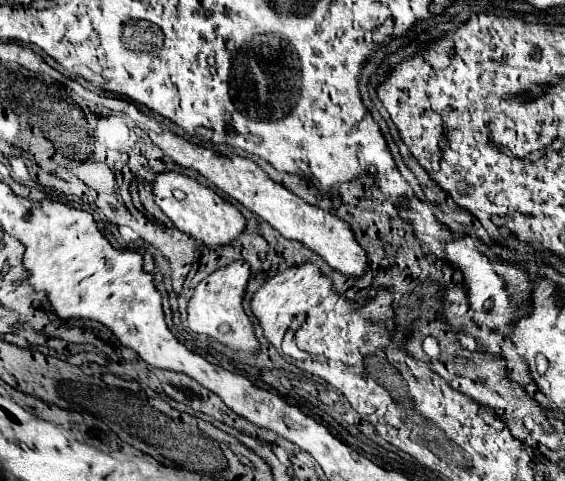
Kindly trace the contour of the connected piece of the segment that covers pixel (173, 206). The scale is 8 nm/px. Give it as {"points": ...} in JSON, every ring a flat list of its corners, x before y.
{"points":[[179,171,157,173,151,181,151,187,153,187,155,205,173,221,173,225,205,247,211,249,223,247,245,229,245,217,227,199,223,199,213,189,201,185,197,179,185,173]]}

